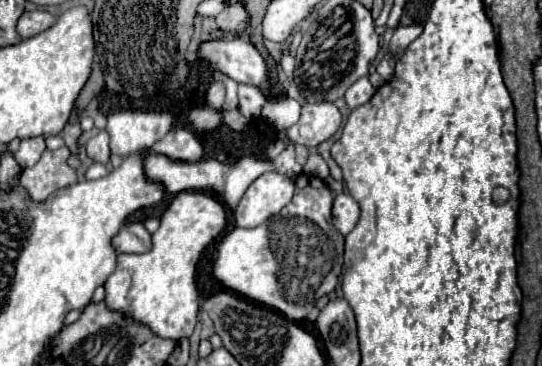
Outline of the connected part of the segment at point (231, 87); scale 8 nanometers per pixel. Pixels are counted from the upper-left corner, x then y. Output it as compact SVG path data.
M214 70L214 80L222 80L224 86L226 86L226 102L224 102L226 110L236 110L238 108L238 92L236 92L238 84L232 78L228 78L228 76L224 76L222 72L216 72L216 70Z

